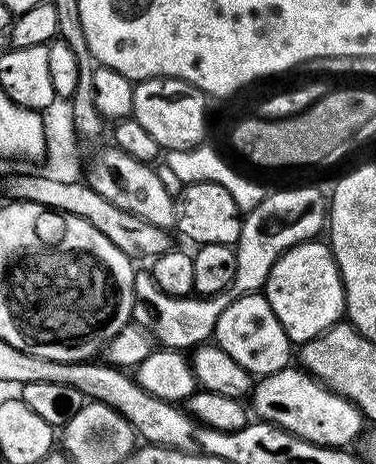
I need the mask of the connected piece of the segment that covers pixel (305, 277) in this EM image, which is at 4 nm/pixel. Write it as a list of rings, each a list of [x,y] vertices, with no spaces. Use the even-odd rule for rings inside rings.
[[[320,242],[299,243],[280,255],[262,288],[270,301],[270,309],[274,309],[278,321],[282,321],[282,329],[286,329],[288,338],[296,345],[306,344],[324,331],[329,331],[346,315],[344,281],[340,269],[332,256],[331,246]]]

